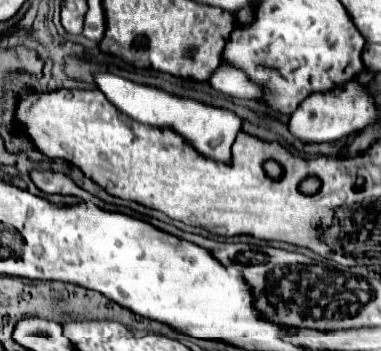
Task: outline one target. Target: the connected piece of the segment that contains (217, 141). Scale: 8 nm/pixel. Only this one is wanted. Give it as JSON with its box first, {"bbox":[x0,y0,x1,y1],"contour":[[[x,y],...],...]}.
{"bbox":[92,72,242,160],"contour":[[[94,72],[92,74],[98,90],[126,116],[130,116],[136,122],[142,124],[150,124],[150,126],[170,126],[176,132],[180,132],[182,136],[186,136],[186,140],[196,146],[198,152],[202,152],[208,158],[216,158],[216,160],[228,160],[230,158],[230,146],[242,126],[240,116],[234,110],[228,108],[218,108],[218,106],[210,106],[204,104],[200,100],[194,98],[180,98],[176,94],[170,94],[162,88],[156,86],[148,86],[148,84],[138,84],[132,80],[126,80],[122,76],[116,76],[112,72]]]}

